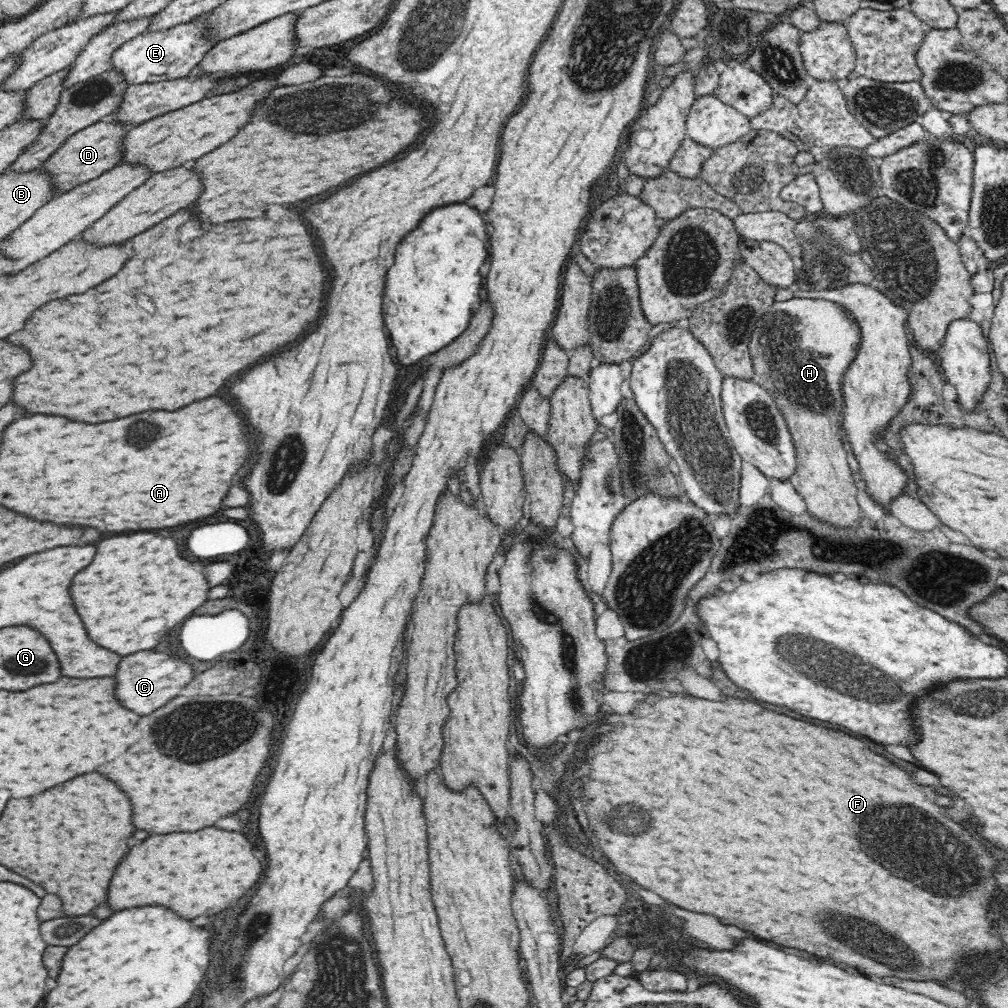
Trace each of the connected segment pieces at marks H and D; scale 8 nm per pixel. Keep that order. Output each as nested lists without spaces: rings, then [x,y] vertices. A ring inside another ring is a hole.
[[[793,297],[776,301],[755,322],[749,353],[754,376],[752,380],[771,393],[788,425],[794,450],[796,470],[789,482],[805,500],[807,511],[836,526],[856,526],[863,516],[857,501],[856,486],[846,451],[838,440],[838,425],[842,425],[842,391],[840,380],[848,364],[858,354],[861,344],[860,327],[850,313],[839,304],[824,299]]]
[[[102,120],[79,130],[68,136],[52,156],[48,156],[38,168],[34,171],[46,173],[50,177],[52,185],[52,196],[64,194],[80,184],[98,178],[101,174],[108,172],[120,163],[122,158],[122,138],[130,126],[110,123],[108,120]]]

